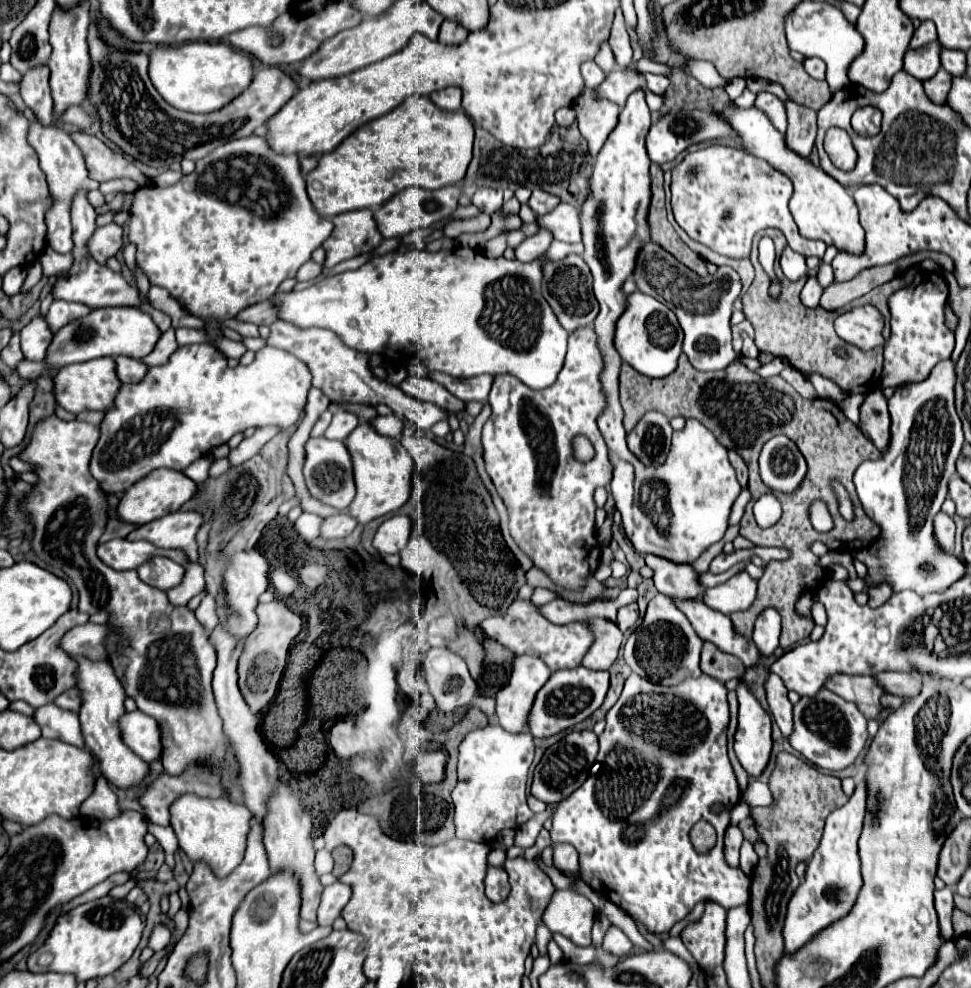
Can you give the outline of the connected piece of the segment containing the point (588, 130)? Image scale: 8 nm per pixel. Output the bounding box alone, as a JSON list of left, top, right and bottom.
[574,89,620,157]

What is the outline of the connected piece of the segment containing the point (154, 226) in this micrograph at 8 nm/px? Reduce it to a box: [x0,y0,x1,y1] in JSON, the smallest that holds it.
[128,135,334,345]

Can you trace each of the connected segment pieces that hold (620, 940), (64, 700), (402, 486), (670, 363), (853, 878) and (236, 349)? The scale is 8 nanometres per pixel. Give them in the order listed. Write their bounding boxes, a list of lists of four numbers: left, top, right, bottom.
[[602,927,632,957],[54,689,82,713],[346,423,410,525],[614,291,682,377],[784,779,866,955],[218,339,246,359]]

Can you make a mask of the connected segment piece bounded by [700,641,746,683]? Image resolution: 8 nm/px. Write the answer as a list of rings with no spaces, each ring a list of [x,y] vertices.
[[[708,641],[702,647],[700,667],[704,673],[708,673],[724,683],[746,675],[746,665],[742,665],[742,661],[738,661],[734,655],[722,653],[718,647],[714,647],[714,643],[708,643]]]

